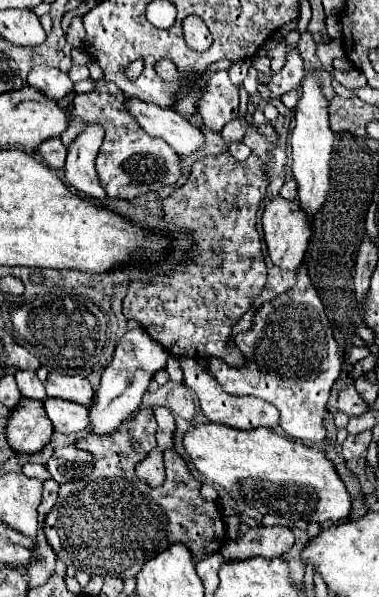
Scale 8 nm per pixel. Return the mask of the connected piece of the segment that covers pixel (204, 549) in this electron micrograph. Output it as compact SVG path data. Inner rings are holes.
M152 409L136 411L132 417L122 421L122 425L114 433L84 435L78 437L72 445L90 451L96 463L90 481L60 485L58 503L46 517L46 539L66 565L74 565L76 569L86 571L90 575L128 579L136 577L136 573L148 559L156 557L162 549L172 543L182 543L192 549L196 561L214 555L226 543L226 521L220 505L216 501L202 499L202 483L190 473L186 461L176 451L164 451L166 479L162 487L150 487L148 483L138 479L136 465L156 447L156 417Z

